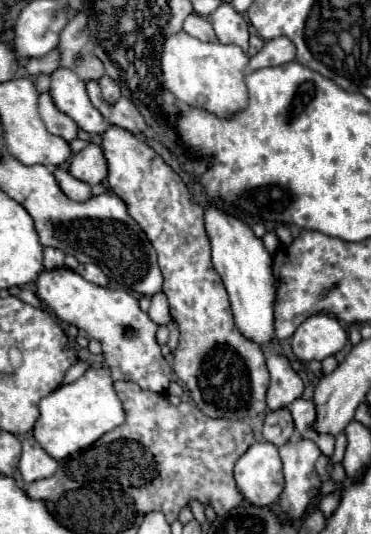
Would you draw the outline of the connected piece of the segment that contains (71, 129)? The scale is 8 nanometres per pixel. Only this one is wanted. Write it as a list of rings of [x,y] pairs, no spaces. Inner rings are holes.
[[[43,91],[39,95],[39,113],[41,113],[49,133],[59,135],[65,141],[73,141],[77,137],[77,123],[73,123],[73,119],[69,119],[65,113],[61,113],[55,107],[49,91]]]

